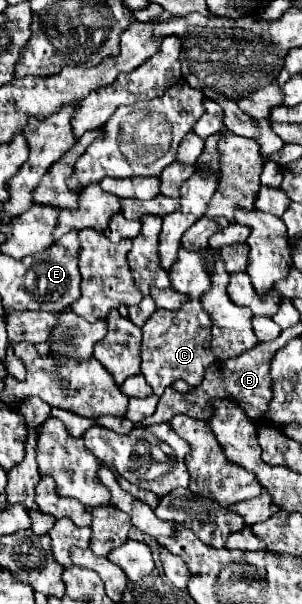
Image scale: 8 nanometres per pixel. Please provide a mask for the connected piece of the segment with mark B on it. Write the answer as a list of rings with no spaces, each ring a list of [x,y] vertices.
[[[258,343],[252,351],[246,351],[246,355],[238,355],[236,359],[228,359],[224,363],[214,361],[212,367],[208,367],[200,387],[194,387],[194,389],[190,389],[186,393],[180,393],[174,387],[166,387],[164,395],[158,401],[158,407],[156,407],[154,415],[144,419],[142,427],[150,427],[152,423],[170,421],[178,413],[190,415],[190,417],[200,419],[200,421],[208,421],[214,415],[212,403],[216,399],[232,399],[232,401],[236,401],[238,407],[248,415],[248,419],[256,427],[276,427],[276,423],[272,423],[268,419],[268,415],[266,415],[268,413],[268,405],[272,401],[272,377],[270,377],[270,361],[272,361],[272,357],[274,357],[274,353],[270,353],[270,343]]]

